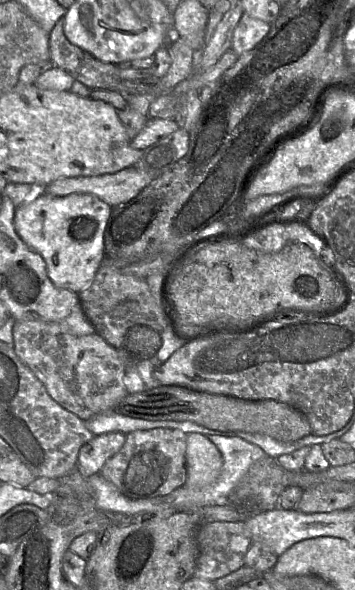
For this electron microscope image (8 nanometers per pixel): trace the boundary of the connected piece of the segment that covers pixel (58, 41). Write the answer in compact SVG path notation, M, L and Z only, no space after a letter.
M60 19L49 34L52 63L65 70L75 80L92 89L116 90L122 81L116 64L103 62L72 44L64 34L64 19Z

